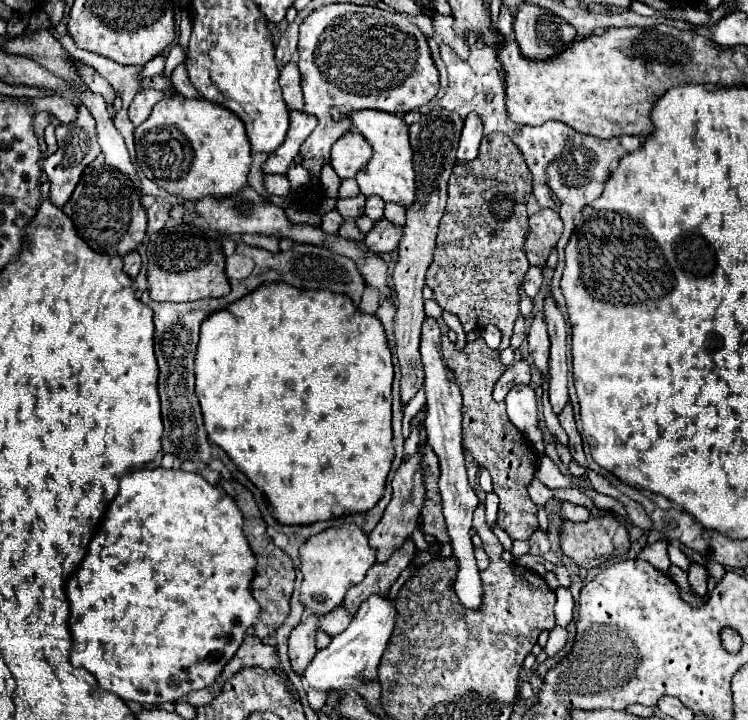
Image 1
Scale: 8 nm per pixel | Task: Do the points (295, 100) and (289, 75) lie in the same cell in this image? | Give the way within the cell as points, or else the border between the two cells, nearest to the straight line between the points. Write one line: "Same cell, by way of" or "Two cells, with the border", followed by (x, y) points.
Same cell, by way of (293, 88)

